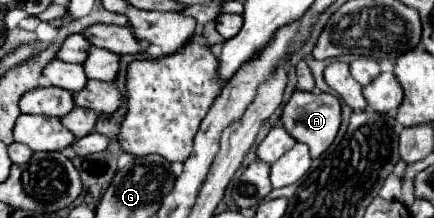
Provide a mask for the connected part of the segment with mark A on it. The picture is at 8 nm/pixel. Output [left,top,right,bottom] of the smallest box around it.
[280,91,340,159]

